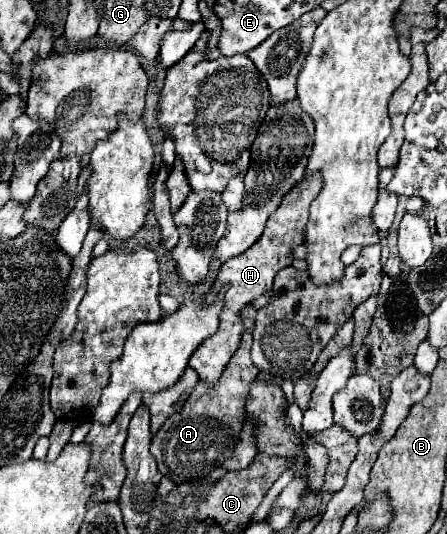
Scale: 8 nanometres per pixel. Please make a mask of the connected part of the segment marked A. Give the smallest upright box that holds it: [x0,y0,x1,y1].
[151,305,259,485]

